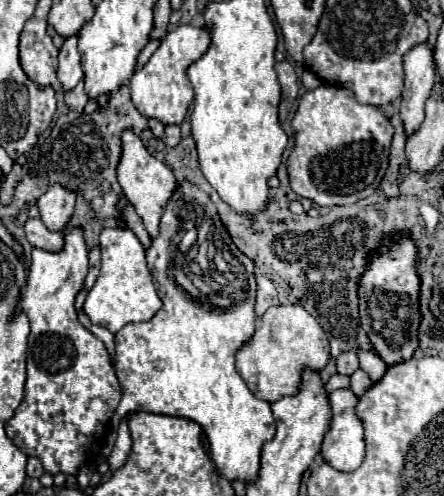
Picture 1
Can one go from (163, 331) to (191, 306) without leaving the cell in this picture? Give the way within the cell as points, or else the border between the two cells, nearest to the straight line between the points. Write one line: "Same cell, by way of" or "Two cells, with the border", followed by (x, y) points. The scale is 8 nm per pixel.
Same cell, by way of (182, 326)

